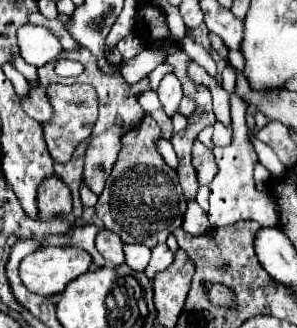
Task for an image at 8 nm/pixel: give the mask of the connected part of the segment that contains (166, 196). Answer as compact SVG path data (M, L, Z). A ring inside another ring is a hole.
M150 115L122 137L118 161L114 163L110 177L106 179L106 187L96 203L96 215L108 231L116 233L124 243L142 243L150 249L158 243L166 243L168 235L182 225L186 213L186 199L178 183L178 175L156 151L158 137L160 127Z

